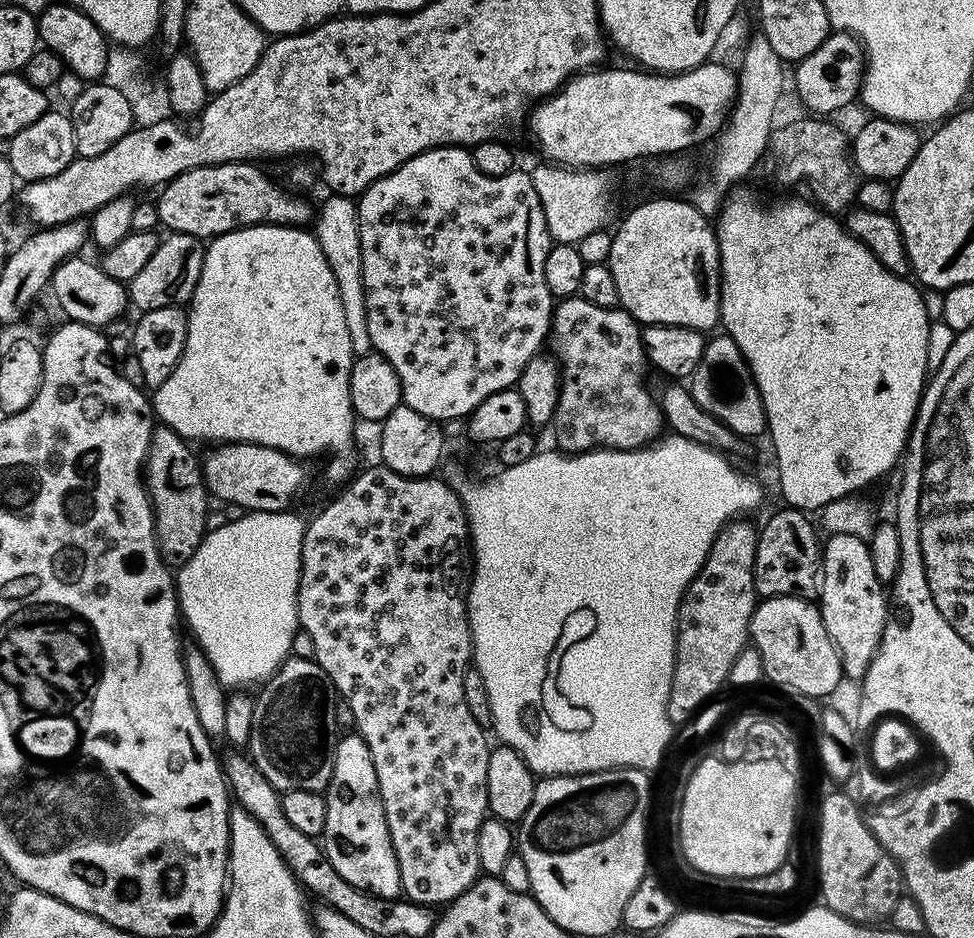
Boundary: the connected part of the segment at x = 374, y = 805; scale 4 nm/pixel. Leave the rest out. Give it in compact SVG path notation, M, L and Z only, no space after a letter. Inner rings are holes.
M341 735L336 741L334 770L323 793L326 802L323 851L330 866L334 866L350 886L374 897L394 900L401 895L400 871L386 826L386 810L378 790L374 758L370 758L370 746L366 746L363 736L351 735Z

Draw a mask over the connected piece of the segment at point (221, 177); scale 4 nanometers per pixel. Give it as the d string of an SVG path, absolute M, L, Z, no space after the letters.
M233 162L230 164L215 164L202 166L189 172L183 172L159 189L160 197L155 197L154 203L158 210L158 218L163 227L168 227L169 233L181 232L201 238L215 238L233 232L239 228L249 228L255 224L286 224L289 226L304 226L313 219L314 208L300 196L291 196L280 188L275 188L264 177L264 172L252 162Z

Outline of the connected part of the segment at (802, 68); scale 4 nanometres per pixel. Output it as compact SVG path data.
M833 31L806 58L796 65L796 96L809 108L809 113L820 118L831 117L831 112L840 112L852 99L862 92L866 71L866 53L859 40L850 32Z

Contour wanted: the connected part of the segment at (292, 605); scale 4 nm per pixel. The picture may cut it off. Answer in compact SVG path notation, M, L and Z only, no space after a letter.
M292 510L281 512L261 512L245 511L237 520L232 520L229 524L220 524L216 529L205 531L204 541L194 550L191 558L178 569L174 576L174 587L178 597L178 608L182 613L182 620L188 623L190 631L196 635L195 643L204 652L209 660L210 666L216 671L220 683L232 690L243 689L243 684L256 684L273 676L284 663L289 659L292 650L292 639L298 631L298 621L296 618L296 591L300 588L300 555L302 554L302 542L304 541L304 529L306 527L305 517L295 516Z

